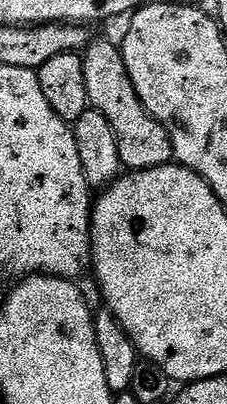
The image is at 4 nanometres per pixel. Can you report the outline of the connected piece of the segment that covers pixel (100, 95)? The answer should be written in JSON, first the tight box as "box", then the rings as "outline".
{"box":[82,39,174,171],"outline":[[[100,39],[97,43],[96,40],[89,42],[88,46],[83,48],[82,54],[84,57],[84,72],[86,73],[88,102],[91,110],[102,113],[102,117],[106,117],[106,121],[110,121],[110,129],[114,129],[118,141],[118,157],[120,158],[121,168],[128,171],[145,171],[173,162],[174,156],[170,137],[162,124],[142,105],[142,101],[130,81],[130,73],[126,73],[123,50],[117,44],[115,47],[114,44]]]}

